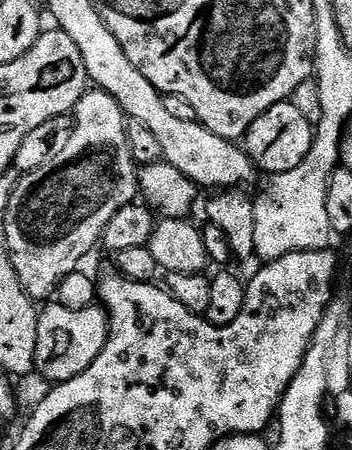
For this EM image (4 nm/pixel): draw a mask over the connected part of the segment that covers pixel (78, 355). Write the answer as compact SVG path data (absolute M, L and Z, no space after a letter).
M46 304L37 318L36 372L42 373L50 383L75 379L103 351L109 338L109 318L101 307L68 309L65 305Z

